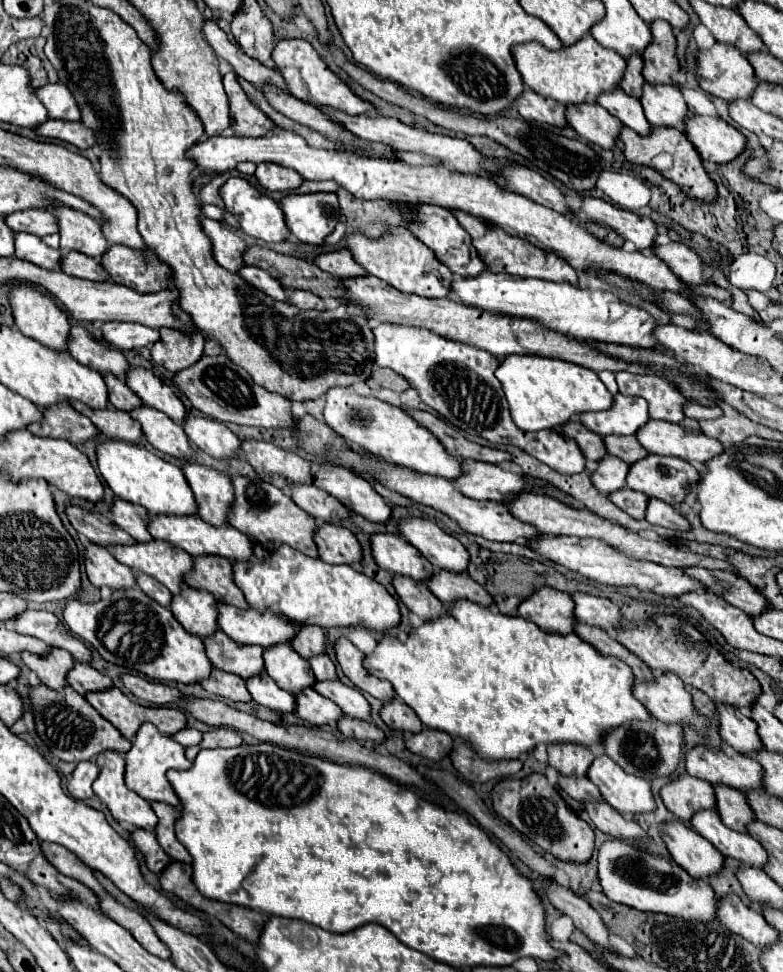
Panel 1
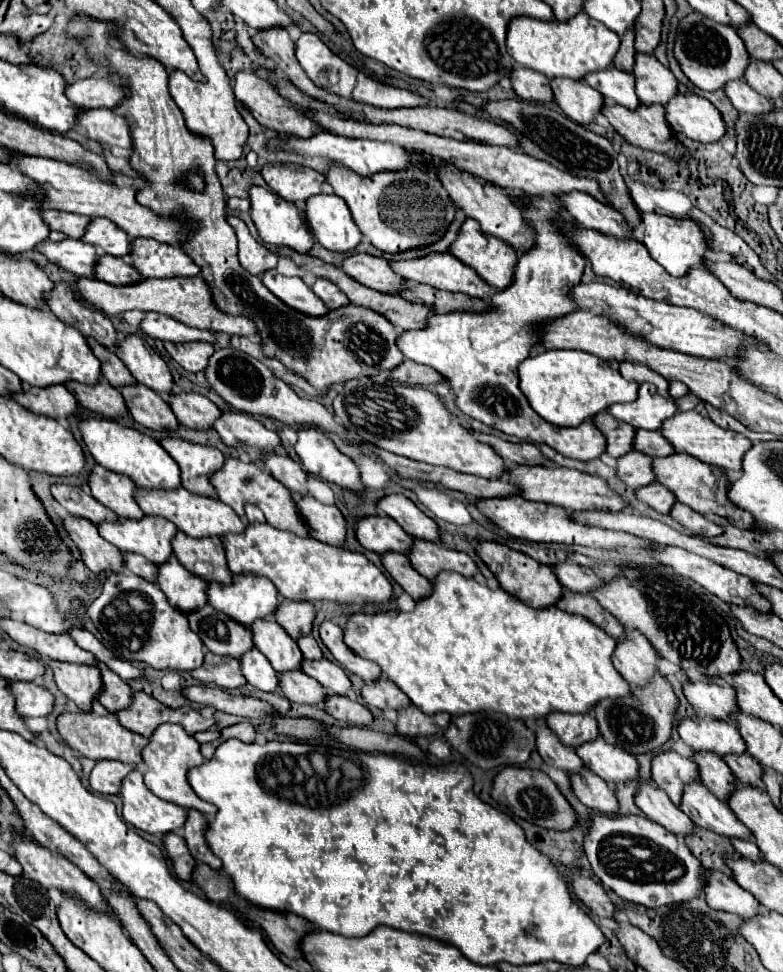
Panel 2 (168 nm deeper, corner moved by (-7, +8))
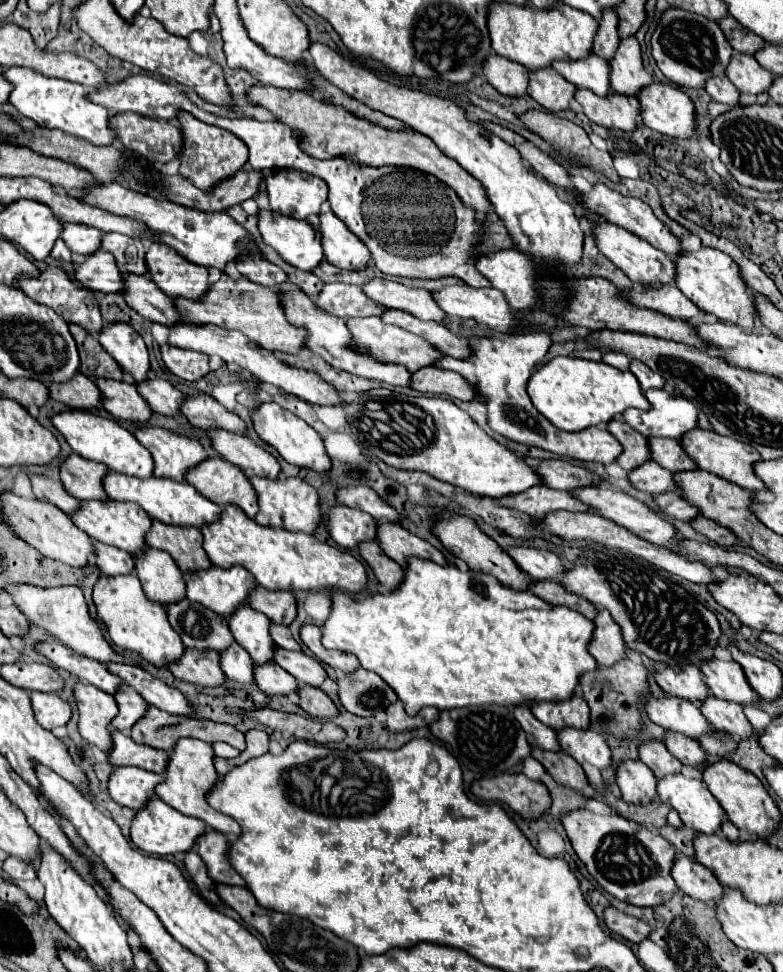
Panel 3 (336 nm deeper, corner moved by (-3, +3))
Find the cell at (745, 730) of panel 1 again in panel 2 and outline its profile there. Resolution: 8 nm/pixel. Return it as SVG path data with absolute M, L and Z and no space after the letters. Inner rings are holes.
M710 676L700 682L684 682L682 692L700 716L728 720L728 714L738 710L732 684L720 676Z

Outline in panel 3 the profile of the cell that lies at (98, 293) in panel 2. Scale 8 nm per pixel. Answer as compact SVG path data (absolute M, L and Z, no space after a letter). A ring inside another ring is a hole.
M222 275L216 283L208 287L204 297L200 299L186 299L186 297L176 297L174 307L180 313L182 319L190 323L210 323L222 329L236 329L244 333L250 341L256 341L260 347L268 351L286 351L286 353L298 353L304 345L306 333L302 329L294 329L280 307L278 301L278 287L262 287L256 285L248 279L238 279L232 281L228 275Z

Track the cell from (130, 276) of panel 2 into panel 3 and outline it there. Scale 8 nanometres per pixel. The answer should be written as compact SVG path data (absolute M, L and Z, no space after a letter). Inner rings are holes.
M126 273L124 289L120 293L124 295L124 299L134 311L138 311L142 317L150 321L156 321L162 325L172 325L176 321L182 321L172 305L172 299L164 295L156 287L156 283L146 275Z

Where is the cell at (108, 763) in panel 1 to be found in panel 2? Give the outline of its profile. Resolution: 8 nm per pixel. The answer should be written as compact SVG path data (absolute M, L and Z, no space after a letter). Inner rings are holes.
M140 768L124 778L120 796L124 802L124 820L142 832L164 836L180 830L186 822L188 812L184 812L182 806L164 802L146 788Z

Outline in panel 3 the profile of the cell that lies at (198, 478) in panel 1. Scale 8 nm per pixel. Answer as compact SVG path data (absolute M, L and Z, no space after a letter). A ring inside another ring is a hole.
M140 427L134 437L150 451L156 463L156 477L168 477L172 481L184 481L186 473L208 459L206 449L184 435L176 435L160 427Z

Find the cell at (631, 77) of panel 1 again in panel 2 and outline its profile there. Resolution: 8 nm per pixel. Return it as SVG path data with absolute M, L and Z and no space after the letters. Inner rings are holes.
M628 28L628 30L622 34L622 38L620 38L620 48L618 48L612 64L614 64L618 70L632 72L634 54L636 54L636 50L634 50L634 32Z

